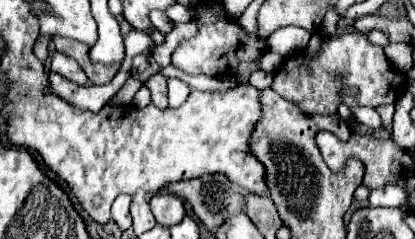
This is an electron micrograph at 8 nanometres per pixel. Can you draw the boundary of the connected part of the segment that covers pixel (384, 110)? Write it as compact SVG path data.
M393 104L391 105L380 105L376 108L382 123L385 129L390 133L390 138L392 137L392 122L393 122L393 115L395 112L395 107Z

